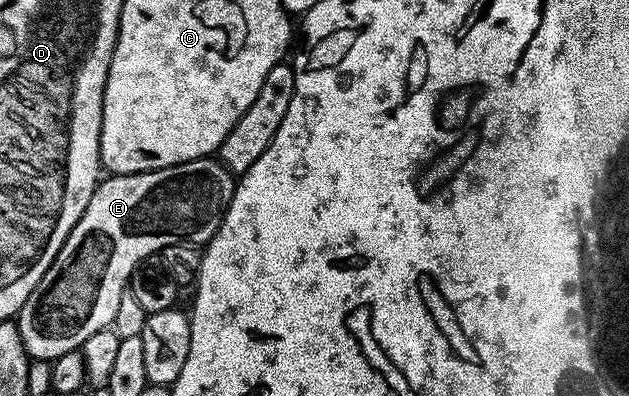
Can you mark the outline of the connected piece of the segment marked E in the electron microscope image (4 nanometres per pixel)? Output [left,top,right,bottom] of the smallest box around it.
[17,158,236,362]

